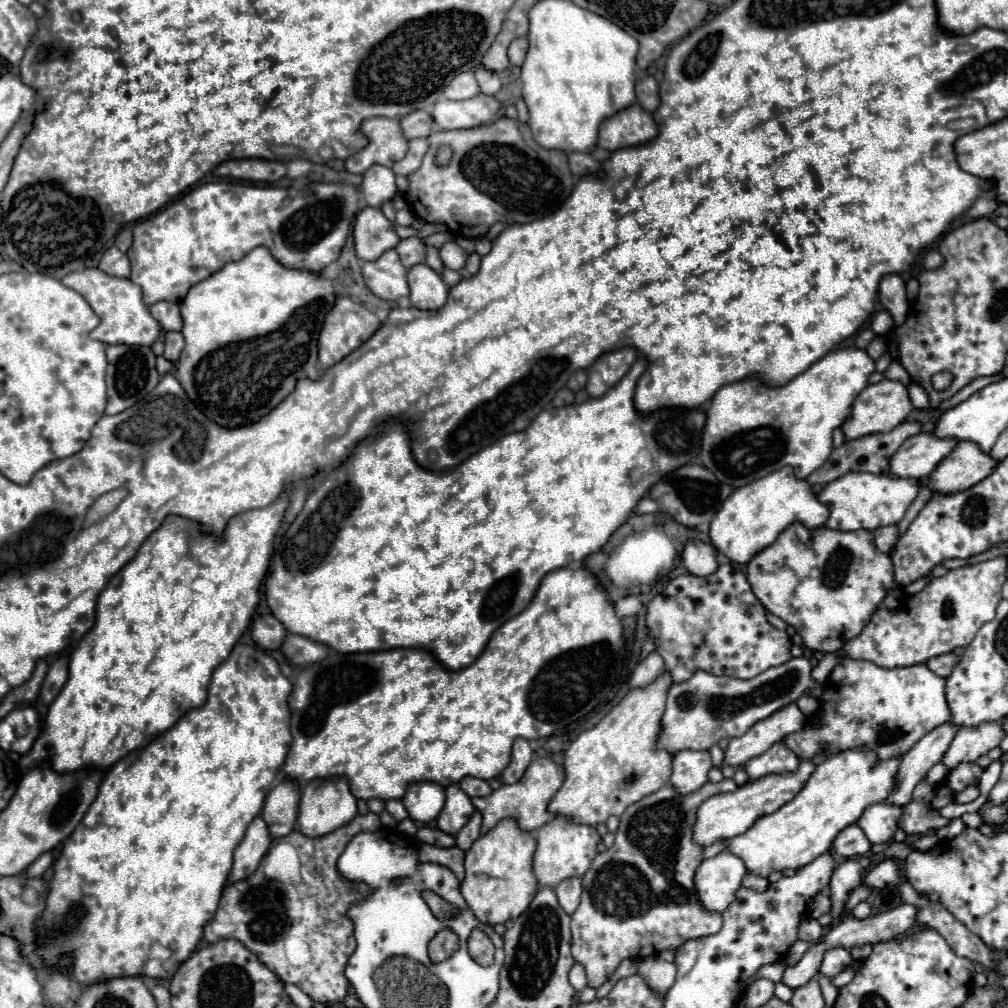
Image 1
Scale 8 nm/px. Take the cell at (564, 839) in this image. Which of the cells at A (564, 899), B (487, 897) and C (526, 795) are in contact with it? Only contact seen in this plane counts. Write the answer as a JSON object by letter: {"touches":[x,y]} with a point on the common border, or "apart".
{"A":{"touches":[567,879]},"B":{"touches":[532,860]},"C":{"touches":[544,824]}}

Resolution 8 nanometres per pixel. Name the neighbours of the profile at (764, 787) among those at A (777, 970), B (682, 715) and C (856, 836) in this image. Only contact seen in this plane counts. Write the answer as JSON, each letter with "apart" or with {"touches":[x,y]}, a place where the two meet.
{"A":"apart","B":"apart","C":"apart"}

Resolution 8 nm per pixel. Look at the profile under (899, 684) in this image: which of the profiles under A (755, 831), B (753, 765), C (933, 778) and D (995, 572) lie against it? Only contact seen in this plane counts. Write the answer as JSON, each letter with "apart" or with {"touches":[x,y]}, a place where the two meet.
{"A":{"touches":[864,749]},"B":{"touches":[791,750]},"C":"apart","D":{"touches":[883,667]}}

